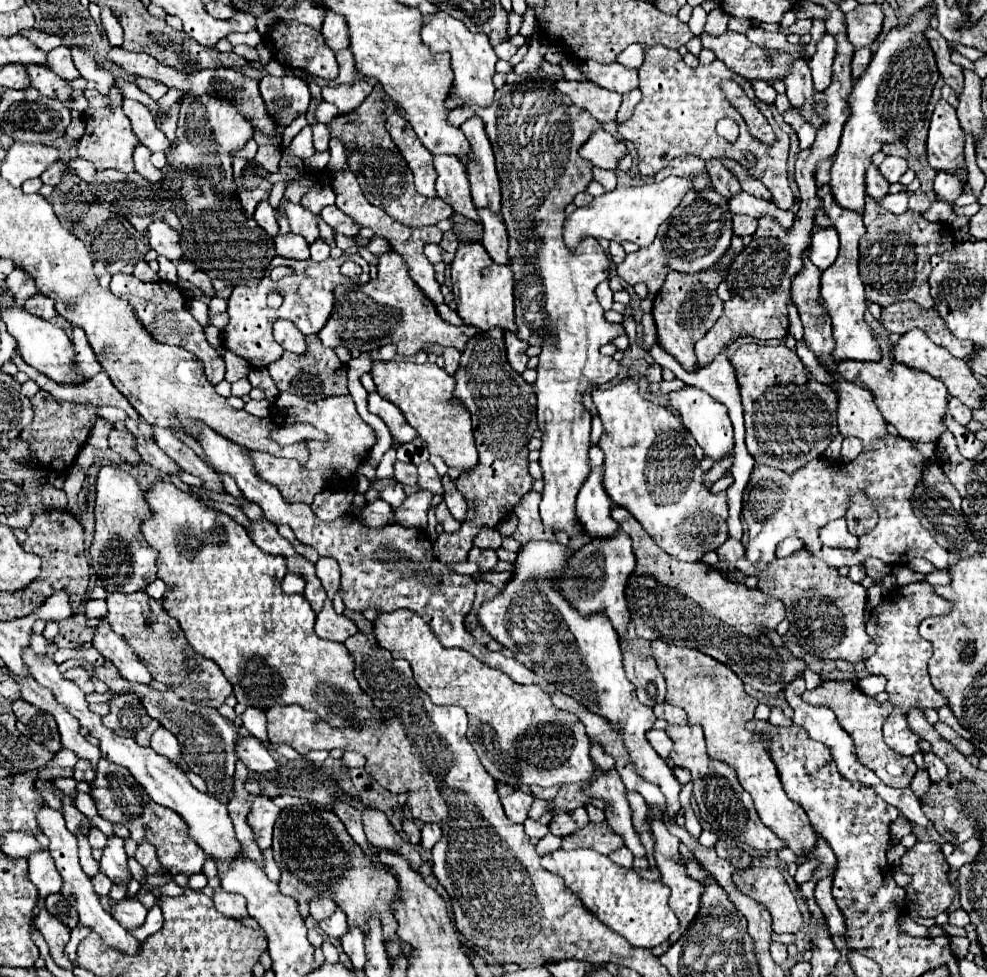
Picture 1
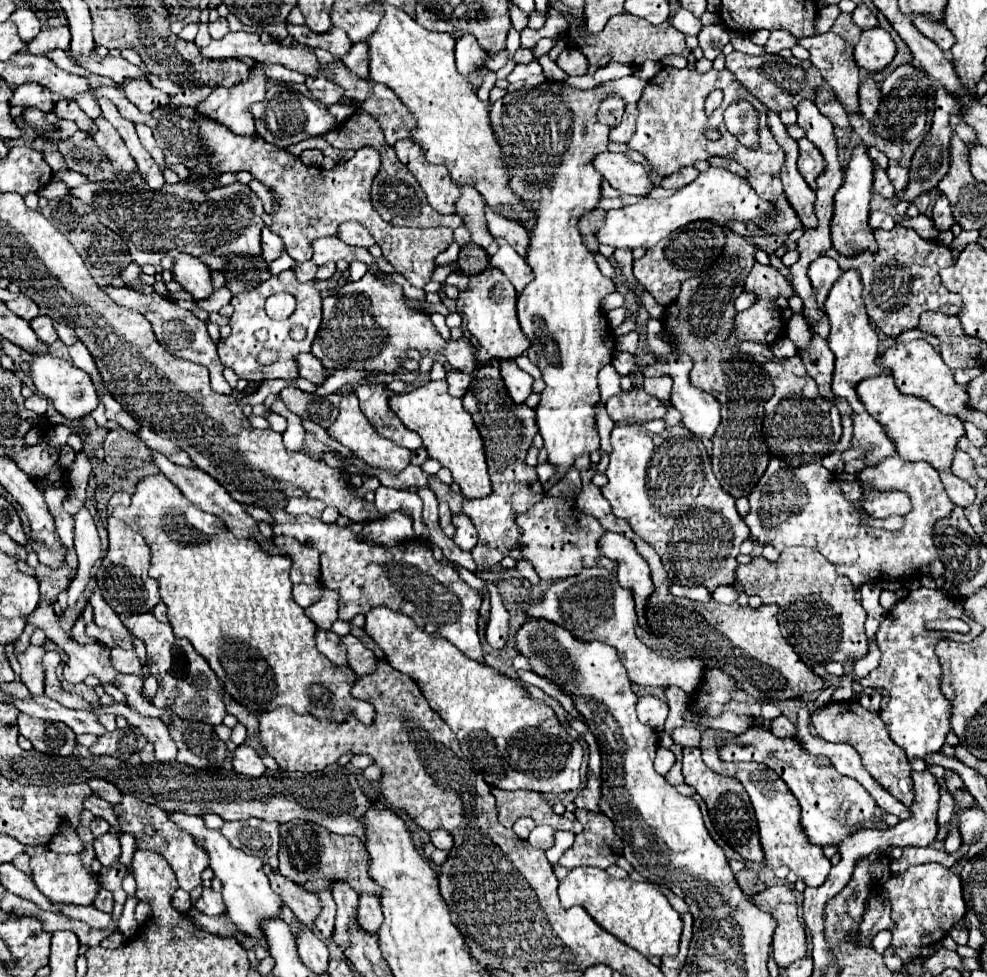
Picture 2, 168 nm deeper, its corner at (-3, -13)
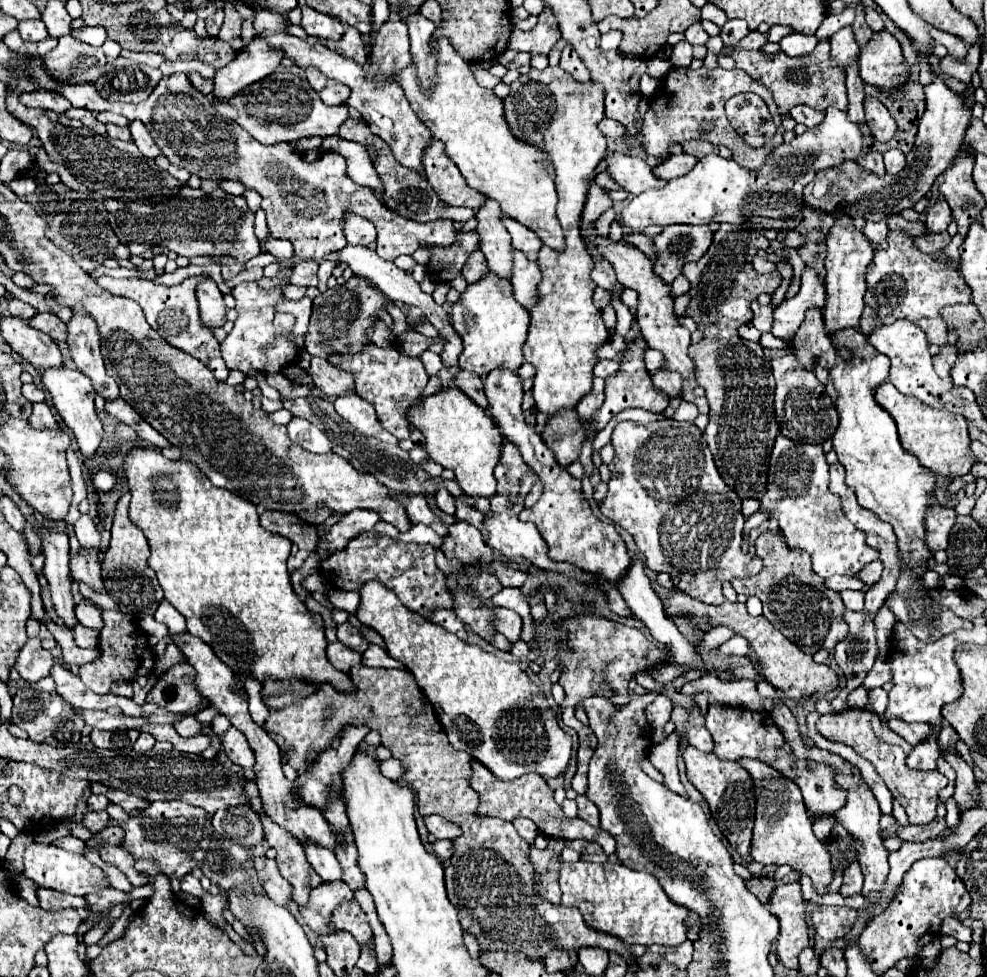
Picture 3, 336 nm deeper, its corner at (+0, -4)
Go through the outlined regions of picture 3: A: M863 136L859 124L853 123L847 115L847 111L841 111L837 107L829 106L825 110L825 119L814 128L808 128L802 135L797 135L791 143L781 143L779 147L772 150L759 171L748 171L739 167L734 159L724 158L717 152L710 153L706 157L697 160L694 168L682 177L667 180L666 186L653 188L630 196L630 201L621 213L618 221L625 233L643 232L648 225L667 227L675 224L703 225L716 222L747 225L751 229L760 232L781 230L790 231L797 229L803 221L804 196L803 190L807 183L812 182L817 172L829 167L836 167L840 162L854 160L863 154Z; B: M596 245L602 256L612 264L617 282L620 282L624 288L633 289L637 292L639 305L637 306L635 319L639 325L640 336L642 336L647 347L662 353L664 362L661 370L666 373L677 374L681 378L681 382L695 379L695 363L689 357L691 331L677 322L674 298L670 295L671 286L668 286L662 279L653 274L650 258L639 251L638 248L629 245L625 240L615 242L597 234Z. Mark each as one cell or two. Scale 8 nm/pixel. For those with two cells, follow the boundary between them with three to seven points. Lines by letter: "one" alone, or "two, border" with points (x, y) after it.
A: one
B: one

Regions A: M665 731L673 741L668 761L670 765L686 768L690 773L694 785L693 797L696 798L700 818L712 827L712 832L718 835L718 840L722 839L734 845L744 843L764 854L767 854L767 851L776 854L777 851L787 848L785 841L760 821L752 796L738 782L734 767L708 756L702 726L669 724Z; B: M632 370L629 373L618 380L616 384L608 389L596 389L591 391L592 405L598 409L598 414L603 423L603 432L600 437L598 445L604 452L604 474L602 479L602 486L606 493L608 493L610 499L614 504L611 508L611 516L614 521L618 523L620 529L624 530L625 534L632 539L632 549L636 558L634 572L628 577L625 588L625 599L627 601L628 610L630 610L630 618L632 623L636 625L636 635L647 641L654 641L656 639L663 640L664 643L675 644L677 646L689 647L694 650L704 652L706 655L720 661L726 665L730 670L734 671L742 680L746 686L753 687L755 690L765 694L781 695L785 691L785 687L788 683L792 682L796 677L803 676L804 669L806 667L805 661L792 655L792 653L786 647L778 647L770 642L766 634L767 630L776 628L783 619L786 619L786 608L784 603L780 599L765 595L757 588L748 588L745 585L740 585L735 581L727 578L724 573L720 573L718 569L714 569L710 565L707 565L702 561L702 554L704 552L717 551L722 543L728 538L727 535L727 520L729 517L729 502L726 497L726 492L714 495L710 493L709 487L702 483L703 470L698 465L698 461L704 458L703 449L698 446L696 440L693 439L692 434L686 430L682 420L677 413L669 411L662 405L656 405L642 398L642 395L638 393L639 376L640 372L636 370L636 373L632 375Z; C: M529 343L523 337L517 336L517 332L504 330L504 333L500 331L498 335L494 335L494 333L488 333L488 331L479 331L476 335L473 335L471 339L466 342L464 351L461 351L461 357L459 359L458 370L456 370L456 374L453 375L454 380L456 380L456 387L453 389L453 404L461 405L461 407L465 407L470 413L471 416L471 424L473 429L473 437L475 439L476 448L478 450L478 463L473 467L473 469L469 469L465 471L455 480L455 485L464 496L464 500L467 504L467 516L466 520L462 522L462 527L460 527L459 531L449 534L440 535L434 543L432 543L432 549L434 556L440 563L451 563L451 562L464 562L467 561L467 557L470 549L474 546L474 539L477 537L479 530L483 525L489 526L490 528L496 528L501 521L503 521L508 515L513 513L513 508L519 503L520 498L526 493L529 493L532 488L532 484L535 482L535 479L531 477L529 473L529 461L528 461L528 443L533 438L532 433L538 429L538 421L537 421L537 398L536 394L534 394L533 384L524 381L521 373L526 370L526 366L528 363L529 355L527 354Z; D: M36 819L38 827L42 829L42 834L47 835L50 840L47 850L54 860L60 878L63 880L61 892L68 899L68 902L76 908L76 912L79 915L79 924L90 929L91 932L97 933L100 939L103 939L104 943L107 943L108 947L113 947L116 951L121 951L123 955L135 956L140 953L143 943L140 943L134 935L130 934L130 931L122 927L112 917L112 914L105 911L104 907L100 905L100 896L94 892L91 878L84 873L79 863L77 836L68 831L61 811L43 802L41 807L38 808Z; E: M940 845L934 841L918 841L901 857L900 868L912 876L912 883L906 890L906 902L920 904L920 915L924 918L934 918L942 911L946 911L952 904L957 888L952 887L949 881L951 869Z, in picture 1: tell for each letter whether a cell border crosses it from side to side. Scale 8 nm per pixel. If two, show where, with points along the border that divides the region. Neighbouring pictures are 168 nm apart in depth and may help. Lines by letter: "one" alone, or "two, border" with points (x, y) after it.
A: one
B: two, border (614, 505), (623, 506), (640, 523), (647, 534), (672, 557), (689, 561), (701, 560)
C: two, border (504, 333), (503, 338), (507, 362), (520, 374)
D: one
E: one

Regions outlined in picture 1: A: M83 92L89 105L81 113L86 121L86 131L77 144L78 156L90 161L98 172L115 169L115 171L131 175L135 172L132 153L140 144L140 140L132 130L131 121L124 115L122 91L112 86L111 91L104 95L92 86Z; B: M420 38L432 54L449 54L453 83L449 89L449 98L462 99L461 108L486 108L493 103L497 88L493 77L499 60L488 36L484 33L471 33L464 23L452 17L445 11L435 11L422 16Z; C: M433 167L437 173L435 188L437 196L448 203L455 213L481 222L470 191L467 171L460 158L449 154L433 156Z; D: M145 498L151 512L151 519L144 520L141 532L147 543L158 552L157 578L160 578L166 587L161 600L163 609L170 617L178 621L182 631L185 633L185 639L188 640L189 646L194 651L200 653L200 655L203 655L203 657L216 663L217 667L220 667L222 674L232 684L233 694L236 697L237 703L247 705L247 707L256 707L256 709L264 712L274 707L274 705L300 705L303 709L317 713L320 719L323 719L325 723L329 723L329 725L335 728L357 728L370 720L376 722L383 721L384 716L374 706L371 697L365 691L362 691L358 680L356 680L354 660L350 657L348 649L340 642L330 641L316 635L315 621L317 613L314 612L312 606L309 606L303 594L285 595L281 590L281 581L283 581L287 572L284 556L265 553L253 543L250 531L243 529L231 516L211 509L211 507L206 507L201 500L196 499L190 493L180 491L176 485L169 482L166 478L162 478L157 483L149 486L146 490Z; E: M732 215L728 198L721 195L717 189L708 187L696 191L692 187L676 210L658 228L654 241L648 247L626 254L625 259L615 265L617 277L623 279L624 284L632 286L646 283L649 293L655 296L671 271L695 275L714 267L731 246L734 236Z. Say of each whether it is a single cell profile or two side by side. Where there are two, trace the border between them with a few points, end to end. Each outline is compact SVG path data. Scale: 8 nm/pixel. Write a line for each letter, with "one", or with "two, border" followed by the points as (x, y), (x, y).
A: one
B: one
C: one
D: one
E: one

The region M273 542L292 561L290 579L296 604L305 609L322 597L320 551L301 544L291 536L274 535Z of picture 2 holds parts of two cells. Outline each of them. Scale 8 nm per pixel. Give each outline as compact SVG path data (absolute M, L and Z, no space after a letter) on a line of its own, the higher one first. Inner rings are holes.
M274 535L273 542L277 548L280 548L284 555L289 556L292 561L290 579L292 585L298 583L313 584L320 583L320 551L313 547L307 547L301 544L291 536Z
M298 583L292 585L292 596L296 604L305 609L311 604L315 604L322 597L323 586L320 583L304 584Z

